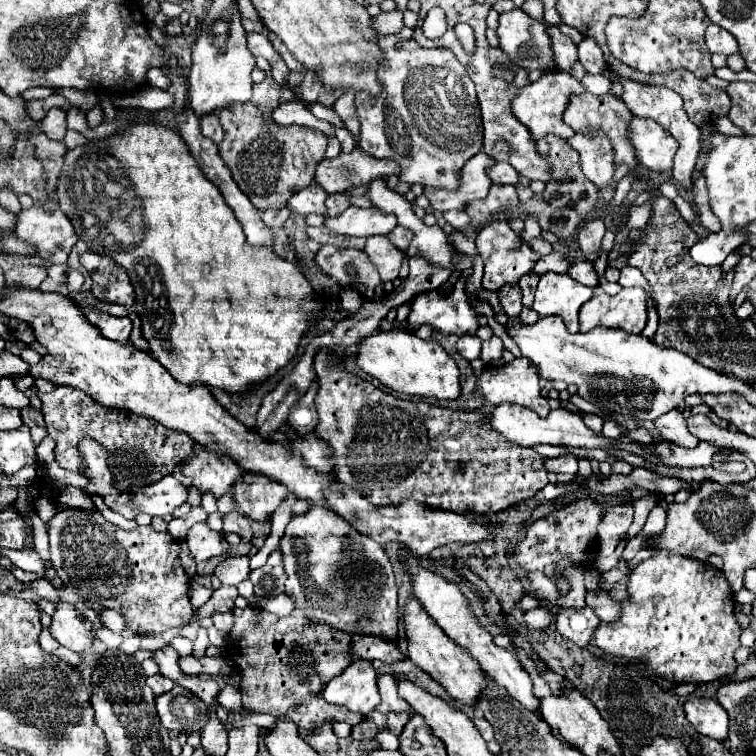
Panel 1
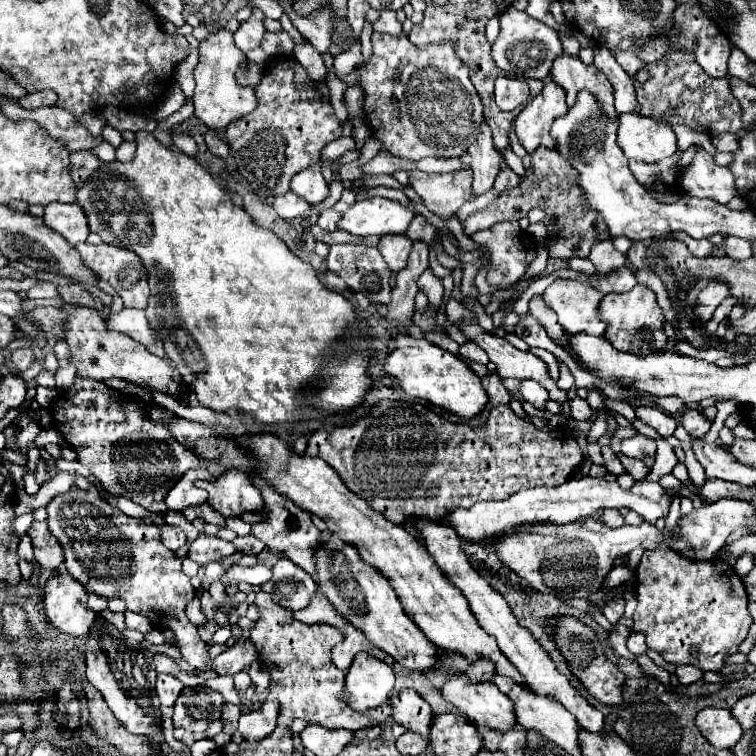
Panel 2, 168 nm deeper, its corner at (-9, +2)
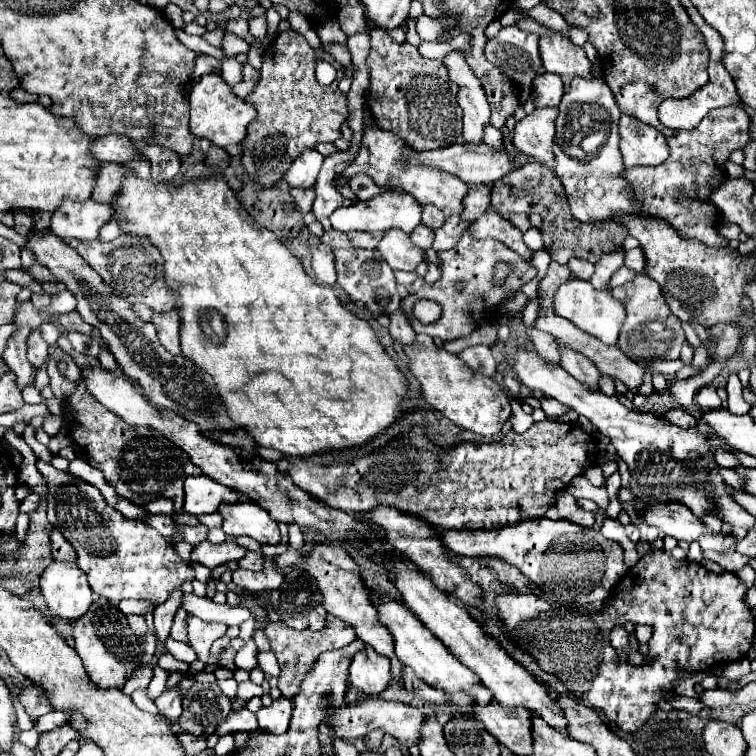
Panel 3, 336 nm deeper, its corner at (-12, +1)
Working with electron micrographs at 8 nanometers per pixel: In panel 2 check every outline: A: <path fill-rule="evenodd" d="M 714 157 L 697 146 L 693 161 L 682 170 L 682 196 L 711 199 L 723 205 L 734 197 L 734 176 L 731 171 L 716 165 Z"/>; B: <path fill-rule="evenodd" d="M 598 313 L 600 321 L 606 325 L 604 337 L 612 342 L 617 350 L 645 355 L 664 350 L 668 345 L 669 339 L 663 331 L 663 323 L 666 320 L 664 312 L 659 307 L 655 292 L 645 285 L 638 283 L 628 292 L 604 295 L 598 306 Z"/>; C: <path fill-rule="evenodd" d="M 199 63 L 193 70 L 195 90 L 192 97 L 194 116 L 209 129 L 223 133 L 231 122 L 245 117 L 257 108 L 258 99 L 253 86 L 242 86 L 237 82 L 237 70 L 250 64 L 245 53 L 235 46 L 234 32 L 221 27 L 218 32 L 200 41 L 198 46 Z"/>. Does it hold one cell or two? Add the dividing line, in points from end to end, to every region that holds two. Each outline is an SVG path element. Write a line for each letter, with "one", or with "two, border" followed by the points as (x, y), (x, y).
A: one
B: one
C: one

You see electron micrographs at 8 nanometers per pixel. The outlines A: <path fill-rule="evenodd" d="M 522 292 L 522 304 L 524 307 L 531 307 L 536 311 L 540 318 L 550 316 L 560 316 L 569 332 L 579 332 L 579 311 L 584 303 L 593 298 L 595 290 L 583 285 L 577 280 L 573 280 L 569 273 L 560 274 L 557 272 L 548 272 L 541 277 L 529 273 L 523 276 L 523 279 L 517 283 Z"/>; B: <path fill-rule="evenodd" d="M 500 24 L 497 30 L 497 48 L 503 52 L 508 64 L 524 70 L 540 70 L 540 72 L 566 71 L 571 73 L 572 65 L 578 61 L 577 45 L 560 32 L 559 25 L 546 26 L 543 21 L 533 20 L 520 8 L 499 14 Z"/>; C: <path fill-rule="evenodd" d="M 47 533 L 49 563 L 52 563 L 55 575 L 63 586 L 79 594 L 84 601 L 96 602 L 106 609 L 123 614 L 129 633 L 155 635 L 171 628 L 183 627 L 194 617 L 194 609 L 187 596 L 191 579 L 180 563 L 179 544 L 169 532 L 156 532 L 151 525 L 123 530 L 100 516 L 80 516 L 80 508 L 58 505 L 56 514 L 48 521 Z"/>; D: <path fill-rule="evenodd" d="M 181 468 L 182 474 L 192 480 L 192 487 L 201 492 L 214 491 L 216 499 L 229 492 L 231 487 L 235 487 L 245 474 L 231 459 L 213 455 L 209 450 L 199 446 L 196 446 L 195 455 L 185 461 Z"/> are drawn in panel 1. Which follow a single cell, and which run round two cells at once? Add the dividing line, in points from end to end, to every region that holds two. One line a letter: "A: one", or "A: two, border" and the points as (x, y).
A: two, border (539, 277), (533, 293), (531, 306)
B: two, border (547, 26), (546, 30), (551, 40), (554, 59), (553, 70)
C: one
D: one

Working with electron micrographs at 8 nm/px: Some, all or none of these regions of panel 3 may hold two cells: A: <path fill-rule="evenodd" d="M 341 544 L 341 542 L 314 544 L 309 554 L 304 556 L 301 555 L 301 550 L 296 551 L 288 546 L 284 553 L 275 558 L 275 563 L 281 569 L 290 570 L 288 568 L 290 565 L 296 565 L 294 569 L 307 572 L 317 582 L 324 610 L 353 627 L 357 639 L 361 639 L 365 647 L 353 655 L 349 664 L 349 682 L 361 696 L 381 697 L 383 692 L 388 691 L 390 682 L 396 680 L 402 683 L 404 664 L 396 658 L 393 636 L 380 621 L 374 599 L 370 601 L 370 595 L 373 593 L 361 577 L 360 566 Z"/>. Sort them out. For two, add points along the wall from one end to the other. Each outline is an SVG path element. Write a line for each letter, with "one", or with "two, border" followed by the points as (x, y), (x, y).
A: two, border (365, 646), (372, 646), (390, 660), (390, 676), (392, 680)

